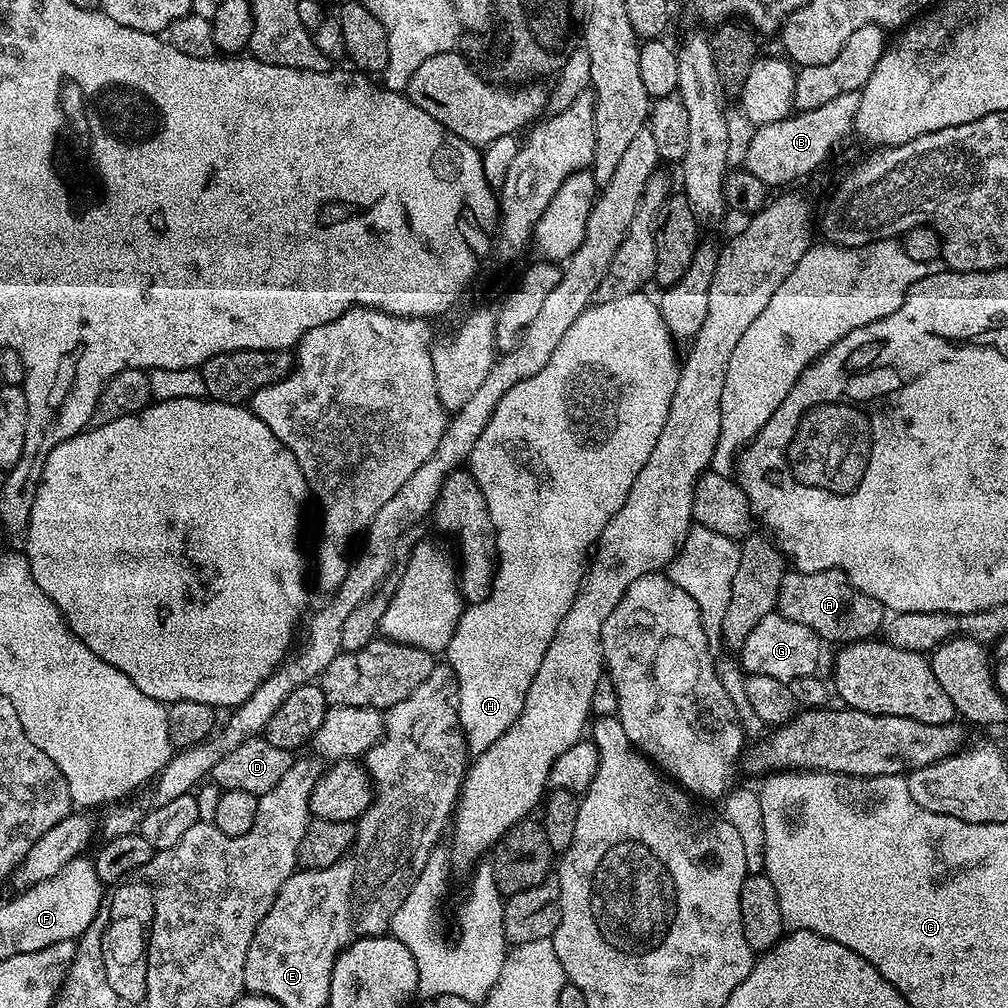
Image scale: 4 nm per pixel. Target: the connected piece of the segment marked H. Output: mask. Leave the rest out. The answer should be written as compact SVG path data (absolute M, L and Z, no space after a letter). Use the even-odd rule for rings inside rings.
M638 291L630 296L617 296L615 300L596 302L585 308L584 313L574 322L574 326L566 330L562 342L558 342L558 350L554 350L550 362L541 364L540 369L534 375L518 382L518 386L502 394L502 402L498 402L490 422L486 422L486 430L478 434L478 442L474 442L474 450L467 458L472 477L478 482L484 495L490 528L493 533L496 531L494 548L496 544L496 552L500 555L500 565L496 568L496 581L492 584L492 593L485 600L480 600L469 608L467 605L461 611L460 621L456 623L456 629L446 649L446 663L456 675L456 713L460 719L460 731L464 734L464 742L468 745L469 753L485 752L491 744L498 742L498 738L502 738L502 734L506 734L506 730L510 730L518 714L522 714L522 706L526 702L530 682L538 666L542 666L542 658L558 630L558 622L566 618L566 610L570 610L578 594L580 579L584 577L590 549L599 540L610 518L618 514L622 502L626 502L626 494L630 494L630 486L634 486L634 478L638 478L638 470L646 466L646 458L650 458L650 450L654 450L654 442L658 442L658 434L662 434L662 426L666 426L670 404L680 381L682 364L678 356L676 360L674 337L668 331L666 322L663 321L659 303L644 295L643 291Z

